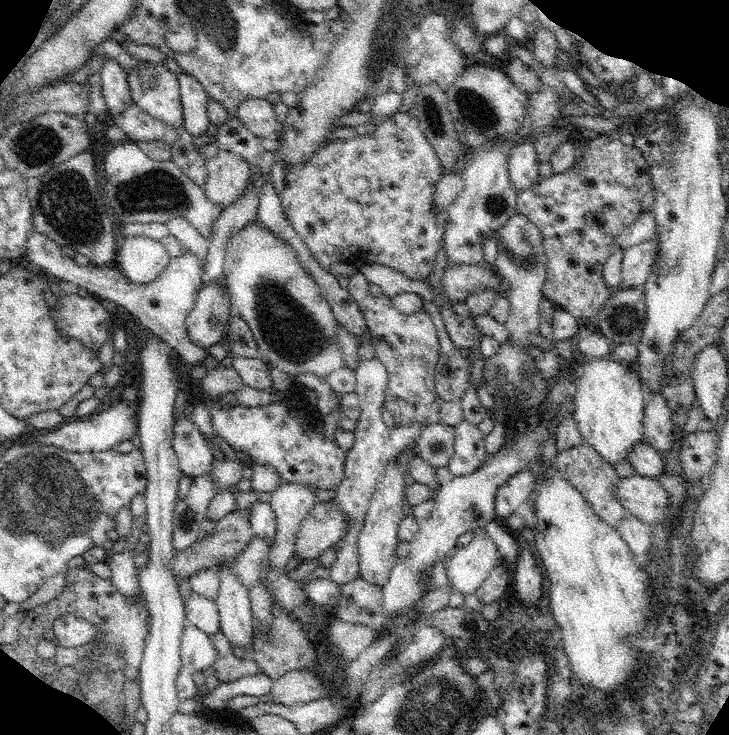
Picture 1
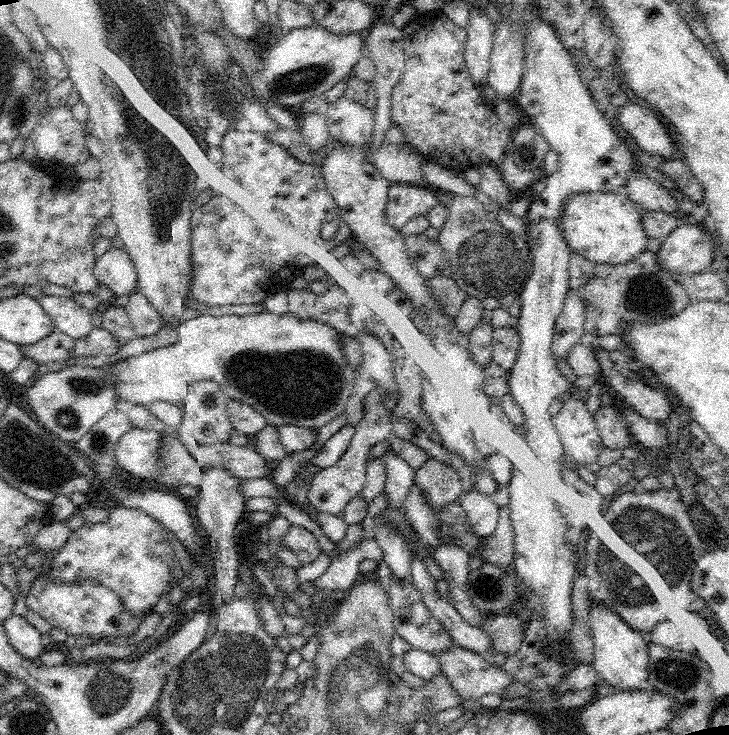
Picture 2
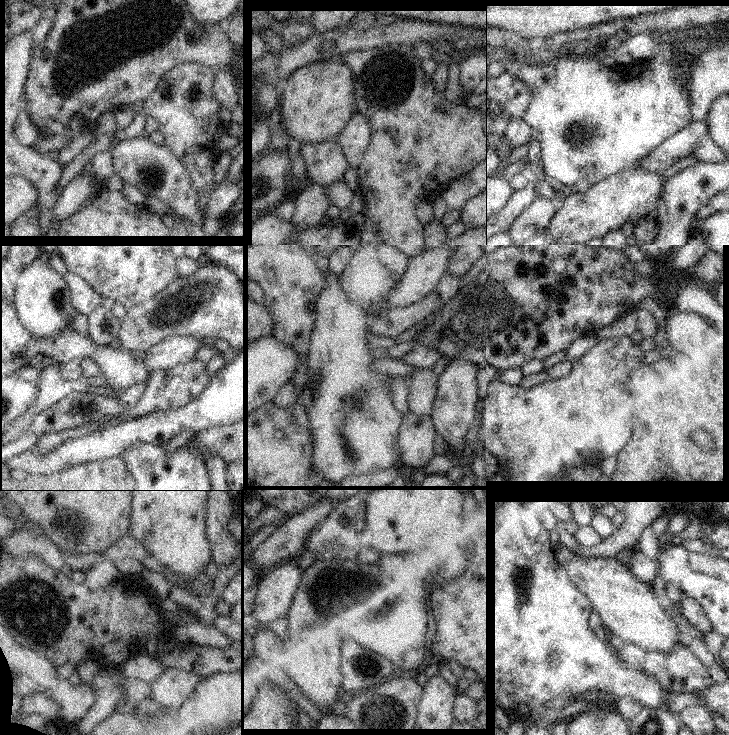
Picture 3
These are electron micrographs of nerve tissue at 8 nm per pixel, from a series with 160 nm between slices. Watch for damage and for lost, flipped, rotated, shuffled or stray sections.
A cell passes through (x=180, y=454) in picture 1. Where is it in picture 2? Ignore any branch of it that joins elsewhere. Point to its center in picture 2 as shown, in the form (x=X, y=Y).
(x=304, y=544)

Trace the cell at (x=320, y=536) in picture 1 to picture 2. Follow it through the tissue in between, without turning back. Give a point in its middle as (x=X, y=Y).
(x=440, y=487)

